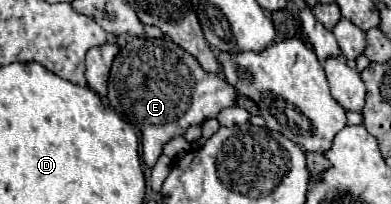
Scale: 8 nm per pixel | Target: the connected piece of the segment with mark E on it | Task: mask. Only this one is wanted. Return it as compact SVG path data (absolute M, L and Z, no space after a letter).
M129 38L121 46L117 58L113 60L111 76L109 76L109 104L111 108L125 118L125 122L133 124L141 132L141 146L143 146L143 160L149 168L155 166L157 158L161 156L161 148L169 138L181 136L189 126L203 126L209 118L215 118L223 108L235 106L237 102L237 88L233 88L223 74L223 68L219 72L209 74L201 68L201 64L185 52L181 46L171 42L171 38Z

